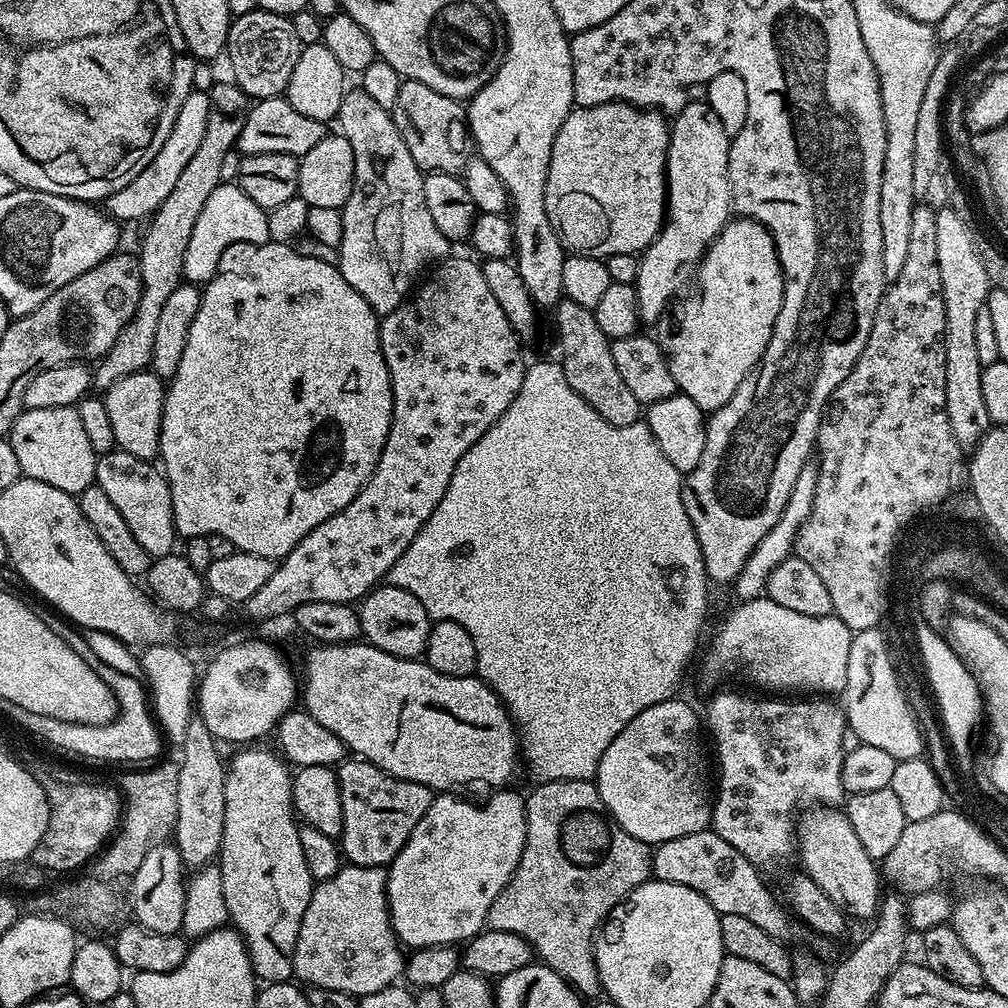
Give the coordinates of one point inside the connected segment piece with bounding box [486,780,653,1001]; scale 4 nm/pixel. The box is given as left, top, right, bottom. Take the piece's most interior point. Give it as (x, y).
(577, 866)

